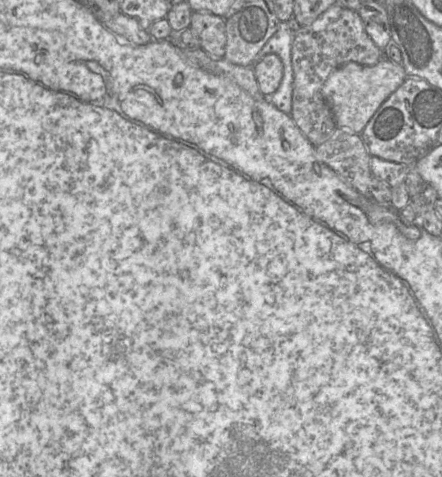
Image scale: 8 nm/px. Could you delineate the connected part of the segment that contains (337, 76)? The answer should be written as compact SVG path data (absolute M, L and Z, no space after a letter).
M383 56L375 65L361 65L351 61L330 73L322 86L322 94L331 108L336 126L360 135L380 105L406 77L401 63L395 63Z

